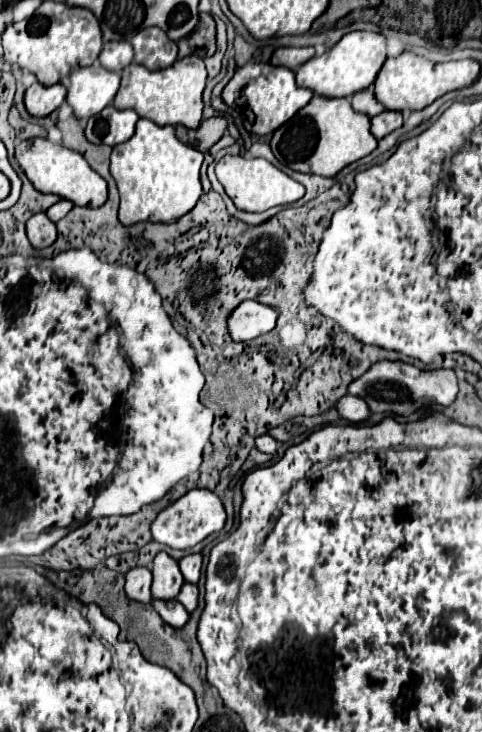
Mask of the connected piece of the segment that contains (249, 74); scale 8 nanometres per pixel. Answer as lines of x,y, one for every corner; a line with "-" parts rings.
250,61
244,67
236,69
234,77
222,91
222,99
230,107
250,109
254,113
254,125
252,131
258,135
266,135
276,131
282,123
286,123
296,111
300,111
308,101
314,97
314,93
306,87
298,87
296,73
288,67
274,67
270,63

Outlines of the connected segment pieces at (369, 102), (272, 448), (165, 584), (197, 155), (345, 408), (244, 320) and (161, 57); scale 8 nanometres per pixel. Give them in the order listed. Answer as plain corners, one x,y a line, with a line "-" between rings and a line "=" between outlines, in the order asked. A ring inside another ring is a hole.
368,87
368,89
360,91
360,93
354,93
350,97
350,103
358,113
366,113
368,117
376,117
376,115
380,115
384,111
384,105
374,95
374,87
=
262,435
262,437
256,439
256,447
258,447
262,453
276,453
278,443
276,443
276,439
272,439
270,435
=
158,553
154,559
154,583
152,583
152,597
154,599
162,599
162,601
170,601
176,599
182,585
186,583
182,577
182,571
178,567
178,561
174,561
170,555
166,553
=
140,119
136,133
126,143
116,145
110,157
110,173
116,179
120,191
120,223
172,223
192,211
198,197
202,195
202,161
204,153
182,143
176,137
174,127
160,127
150,119
=
346,395
342,397
338,403
336,403
336,409
338,413
352,421
352,423
362,423
362,421
368,421
370,419
370,407
366,405
366,401
362,397
356,397
356,395
=
244,301
228,319
228,331
234,341
252,341
258,335
270,333
276,327
280,311
256,301
=
148,27
132,37
134,63
148,67
150,71
170,67
178,57
178,45
160,27

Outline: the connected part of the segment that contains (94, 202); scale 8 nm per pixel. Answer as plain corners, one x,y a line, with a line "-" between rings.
40,137
28,139
16,145
16,161
24,169
32,185
42,193
54,193
60,195
62,199
72,201
74,205
88,205
88,207
100,207
108,199
106,181
90,167
90,163
78,151
72,151
64,145

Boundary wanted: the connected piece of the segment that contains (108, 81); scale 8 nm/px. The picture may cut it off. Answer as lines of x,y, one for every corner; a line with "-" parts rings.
96,61
90,67
74,69
70,81
66,101
78,119
88,119
112,103
120,87
120,73
108,71

